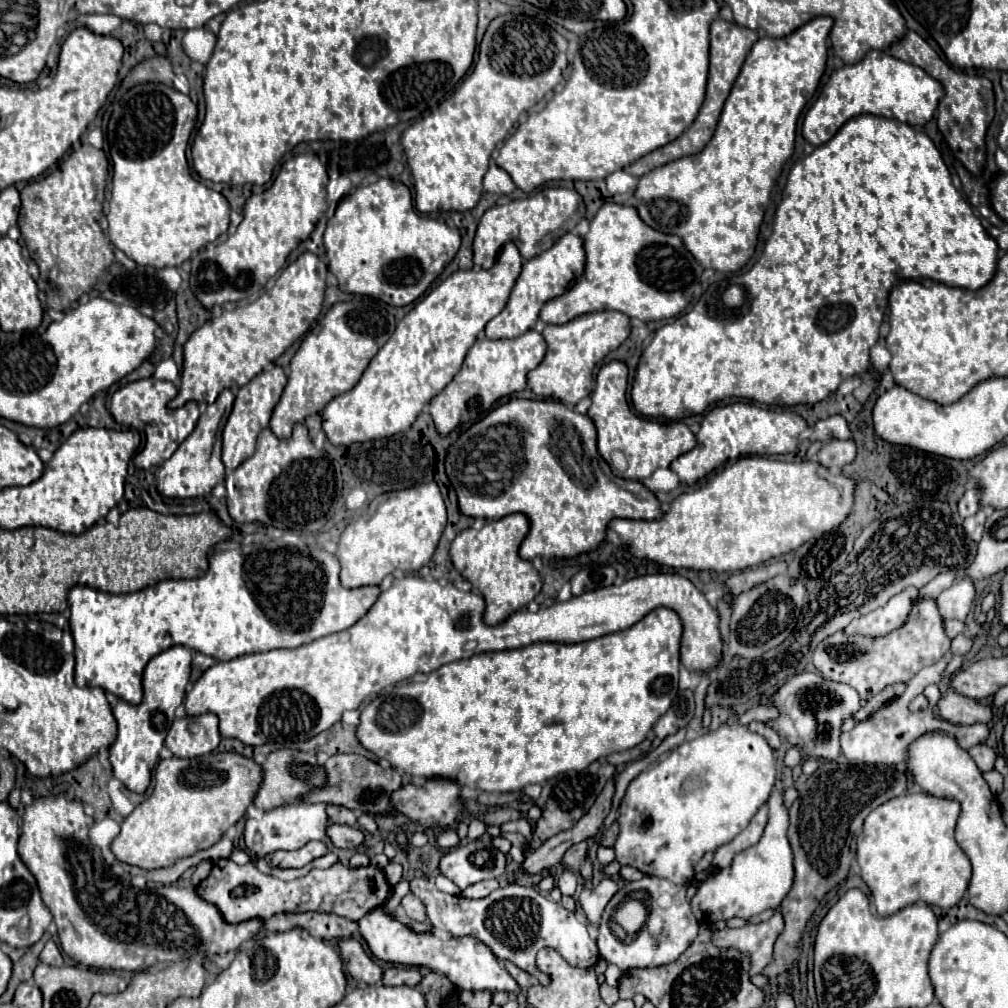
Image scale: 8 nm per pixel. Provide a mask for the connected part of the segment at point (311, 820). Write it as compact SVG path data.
M291 803L277 809L271 809L265 813L263 819L249 819L245 827L245 843L251 853L257 857L271 855L277 849L295 851L303 845L307 845L313 839L323 839L327 831L327 813L325 803Z

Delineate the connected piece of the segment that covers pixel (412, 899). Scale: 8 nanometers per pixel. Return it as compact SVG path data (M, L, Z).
M407 893L407 895L401 899L401 905L403 905L405 913L407 913L411 919L415 919L415 921L419 921L419 923L423 923L423 921L427 919L427 915L425 915L425 905L423 905L413 893Z

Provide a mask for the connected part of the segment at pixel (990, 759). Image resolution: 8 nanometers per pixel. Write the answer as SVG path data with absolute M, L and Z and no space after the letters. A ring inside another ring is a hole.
M985 743L971 747L971 749L969 749L969 755L971 755L973 761L977 763L979 771L991 771L993 765L995 765L995 757L997 757L995 751L993 751L991 747L987 747Z

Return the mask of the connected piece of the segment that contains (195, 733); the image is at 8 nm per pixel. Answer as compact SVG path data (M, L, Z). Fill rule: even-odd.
M213 713L175 719L167 737L165 747L171 749L175 757L195 759L217 749L219 737L219 719Z

